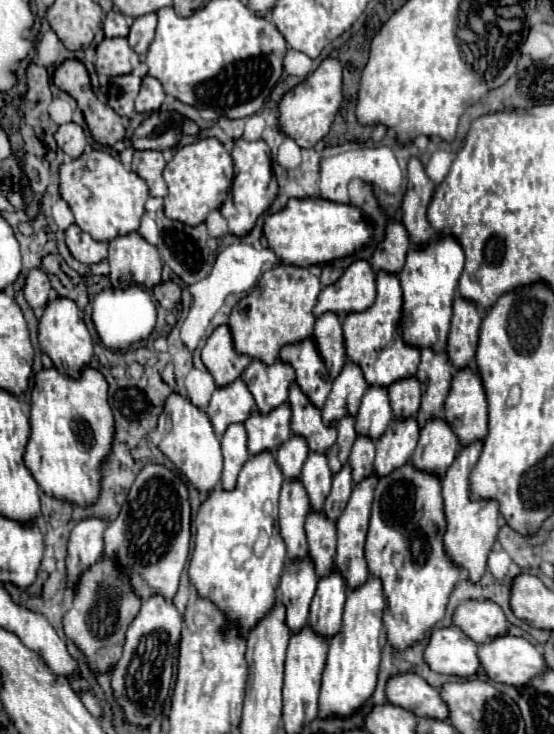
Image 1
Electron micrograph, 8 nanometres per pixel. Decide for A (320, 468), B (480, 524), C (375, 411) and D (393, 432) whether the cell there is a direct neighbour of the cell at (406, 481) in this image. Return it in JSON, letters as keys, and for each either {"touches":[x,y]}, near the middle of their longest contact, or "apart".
{"A":"apart","B":{"touches":[445,527]},"C":"apart","D":{"touches":[395,469]}}

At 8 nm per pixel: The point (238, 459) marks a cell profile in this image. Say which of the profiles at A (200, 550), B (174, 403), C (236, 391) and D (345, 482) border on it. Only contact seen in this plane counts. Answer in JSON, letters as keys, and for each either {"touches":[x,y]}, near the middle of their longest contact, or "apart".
{"A":{"touches":[236,478]},"B":{"touches":[222,461]},"C":{"touches":[229,425]},"D":"apart"}

